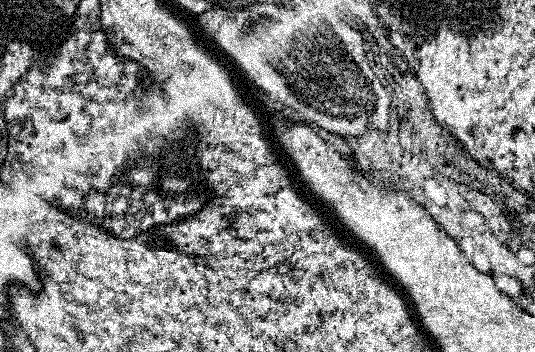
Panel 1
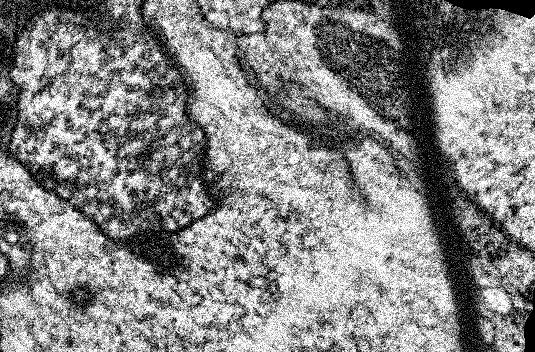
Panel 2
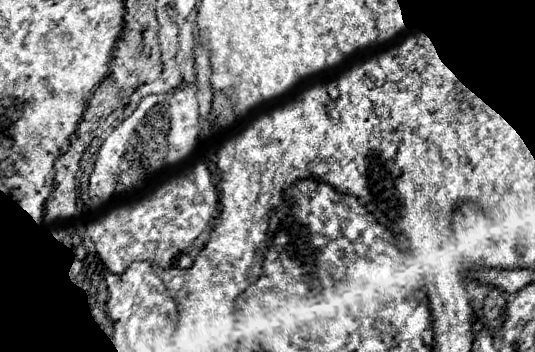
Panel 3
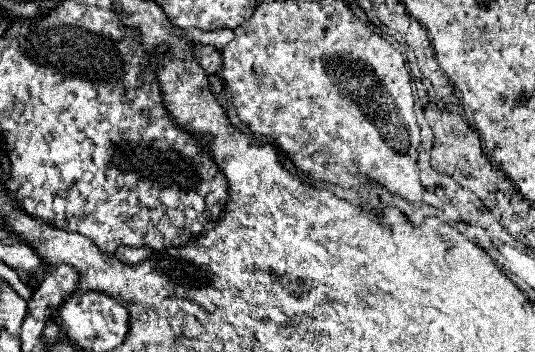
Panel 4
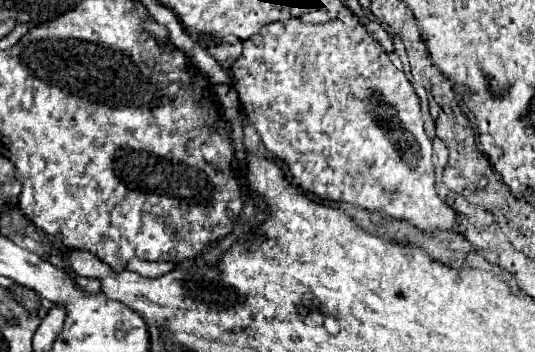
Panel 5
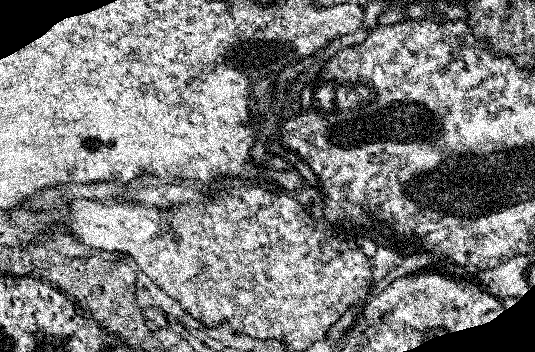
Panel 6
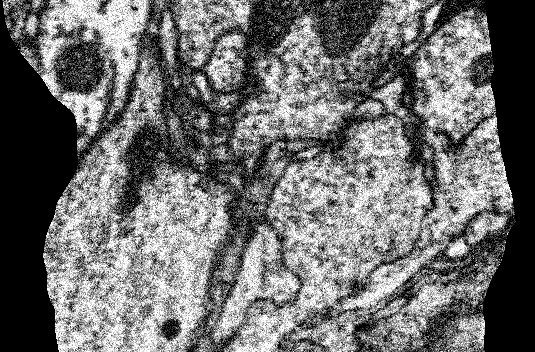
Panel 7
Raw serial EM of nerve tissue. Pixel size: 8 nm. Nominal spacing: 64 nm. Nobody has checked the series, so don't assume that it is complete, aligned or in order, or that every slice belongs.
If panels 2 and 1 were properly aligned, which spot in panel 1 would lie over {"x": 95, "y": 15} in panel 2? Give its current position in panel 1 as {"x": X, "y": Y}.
{"x": 55, "y": 34}

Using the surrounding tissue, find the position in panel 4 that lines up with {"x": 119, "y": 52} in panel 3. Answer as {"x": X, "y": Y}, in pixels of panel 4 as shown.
{"x": 468, "y": 137}

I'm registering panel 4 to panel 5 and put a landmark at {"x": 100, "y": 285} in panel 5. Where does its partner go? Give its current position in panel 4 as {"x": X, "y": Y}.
{"x": 88, "y": 271}

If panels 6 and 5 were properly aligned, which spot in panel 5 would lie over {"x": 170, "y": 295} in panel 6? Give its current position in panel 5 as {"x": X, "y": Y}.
{"x": 424, "y": 136}

